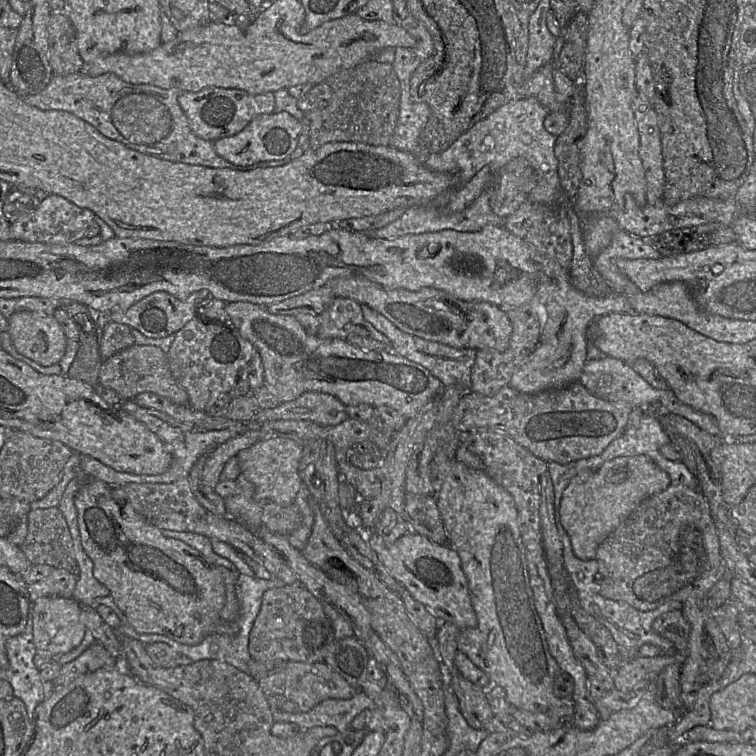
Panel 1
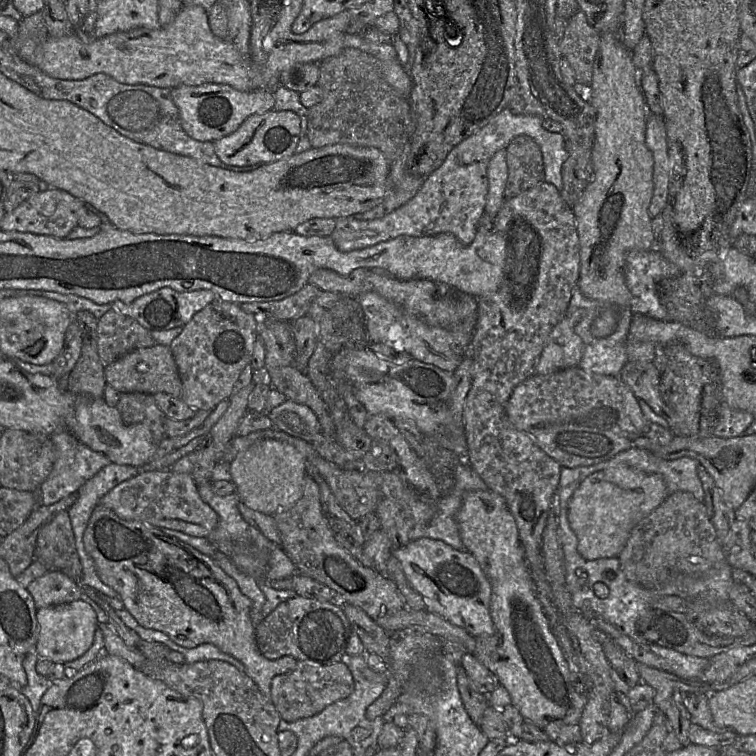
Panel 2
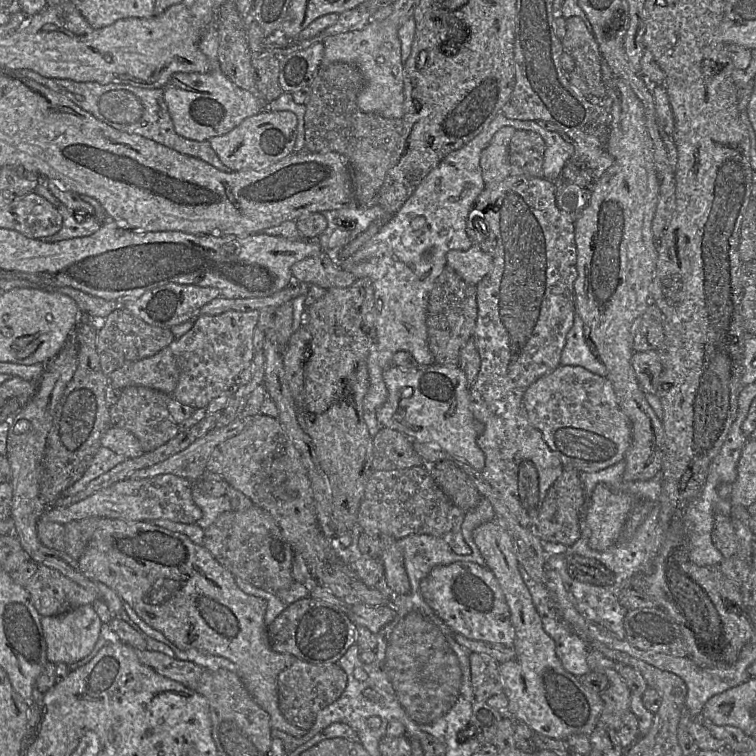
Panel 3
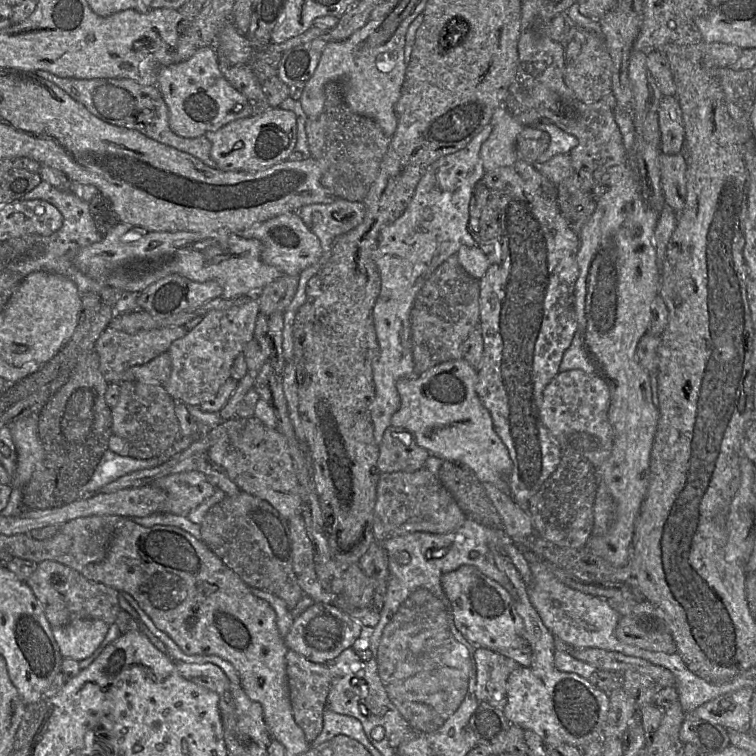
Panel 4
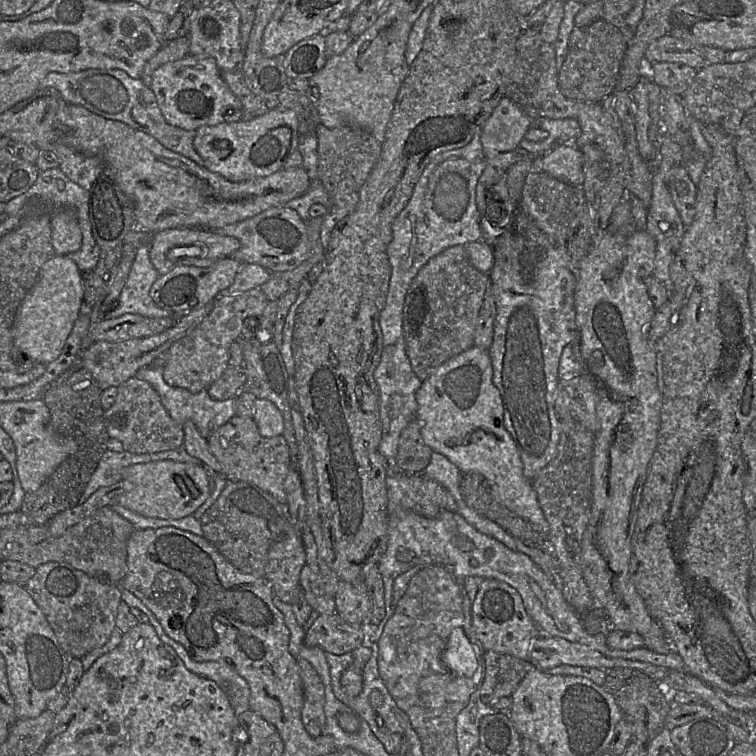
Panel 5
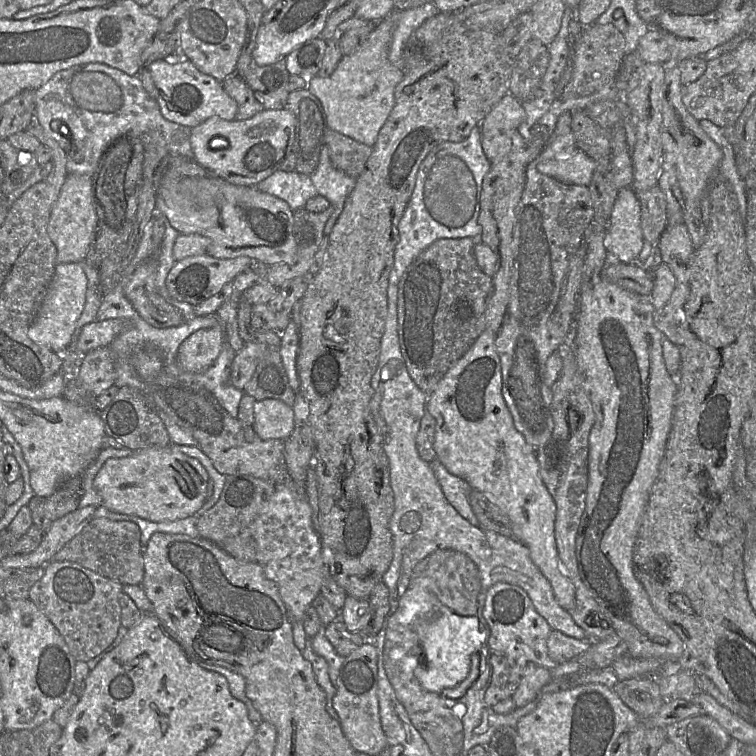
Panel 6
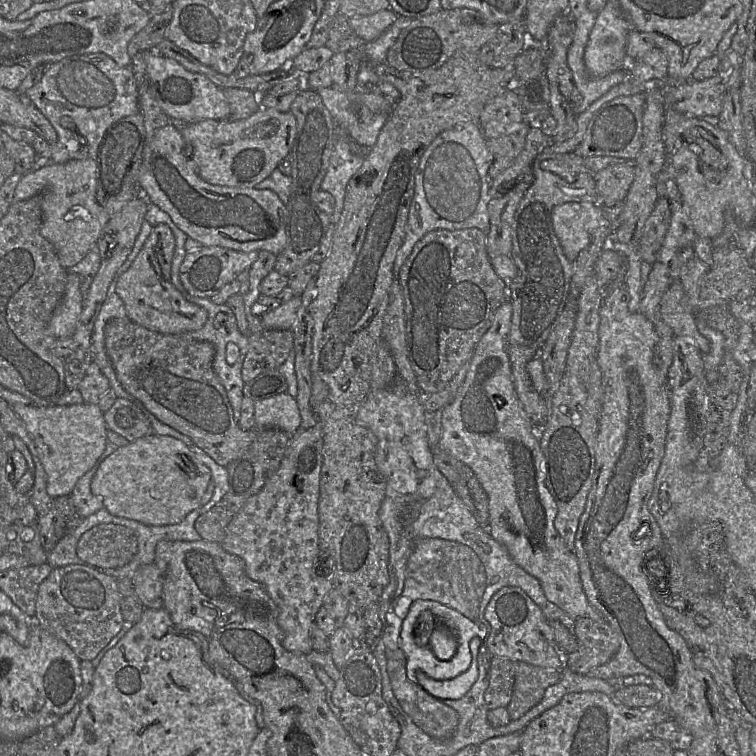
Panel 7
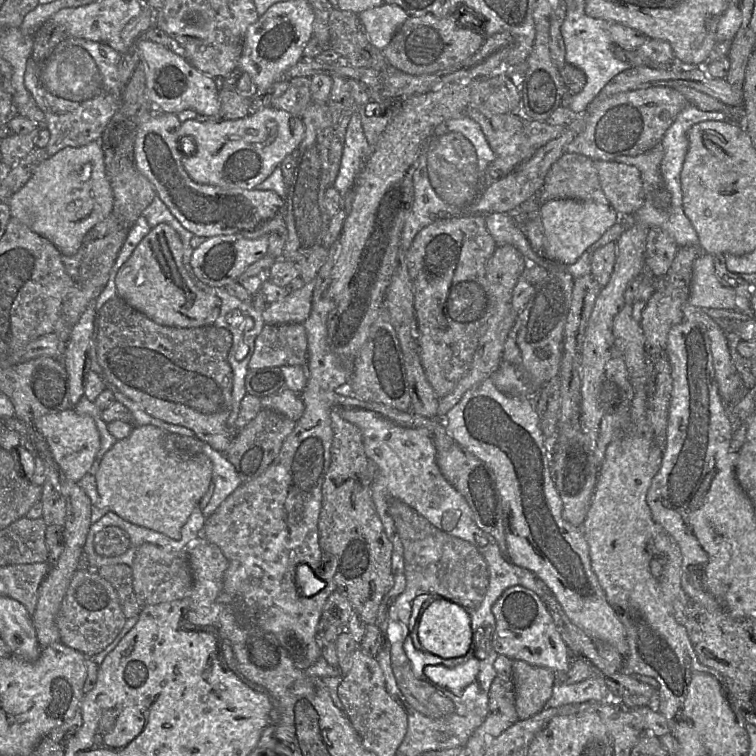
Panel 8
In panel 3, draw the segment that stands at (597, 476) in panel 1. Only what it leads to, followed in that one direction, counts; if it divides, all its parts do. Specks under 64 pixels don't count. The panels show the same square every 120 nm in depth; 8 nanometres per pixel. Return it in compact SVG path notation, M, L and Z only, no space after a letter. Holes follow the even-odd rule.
M603 483L596 485L591 502L584 512L584 521L590 529L588 545L591 549L604 551L618 540L634 503L635 499L628 493L615 491Z

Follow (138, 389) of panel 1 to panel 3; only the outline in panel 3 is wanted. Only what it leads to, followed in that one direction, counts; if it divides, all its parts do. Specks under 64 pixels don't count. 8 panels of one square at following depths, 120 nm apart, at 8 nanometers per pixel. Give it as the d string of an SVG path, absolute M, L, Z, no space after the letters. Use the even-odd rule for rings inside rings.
M166 347L151 357L125 362L108 380L119 389L144 386L171 395L178 384L178 367L172 351Z

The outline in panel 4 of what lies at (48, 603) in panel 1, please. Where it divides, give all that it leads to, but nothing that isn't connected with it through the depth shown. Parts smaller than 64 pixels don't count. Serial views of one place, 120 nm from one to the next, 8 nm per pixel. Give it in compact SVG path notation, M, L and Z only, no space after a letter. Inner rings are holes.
M77 619L52 628L52 634L63 658L82 661L98 648L108 629L102 620Z

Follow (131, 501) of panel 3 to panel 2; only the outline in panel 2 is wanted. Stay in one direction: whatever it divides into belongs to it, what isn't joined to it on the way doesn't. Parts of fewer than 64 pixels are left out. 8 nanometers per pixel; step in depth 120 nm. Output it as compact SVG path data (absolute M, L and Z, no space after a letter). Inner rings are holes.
M170 470L141 472L115 486L100 499L99 504L123 519L178 530L194 537L208 537L219 521L217 513L200 498L191 474Z

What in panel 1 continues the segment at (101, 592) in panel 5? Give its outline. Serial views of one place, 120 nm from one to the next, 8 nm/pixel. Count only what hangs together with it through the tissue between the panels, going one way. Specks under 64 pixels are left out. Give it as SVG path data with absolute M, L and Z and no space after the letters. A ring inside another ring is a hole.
M55 568L43 580L28 585L30 601L33 603L40 597L62 596L73 597L77 577L65 569Z

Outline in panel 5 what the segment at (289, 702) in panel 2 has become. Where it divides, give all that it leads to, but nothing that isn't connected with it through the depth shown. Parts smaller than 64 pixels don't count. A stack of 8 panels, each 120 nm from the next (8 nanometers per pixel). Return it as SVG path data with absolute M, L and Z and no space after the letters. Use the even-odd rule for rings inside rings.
M297 658L302 680L304 703L301 712L303 725L312 737L319 737L325 725L325 688L314 667L305 659Z

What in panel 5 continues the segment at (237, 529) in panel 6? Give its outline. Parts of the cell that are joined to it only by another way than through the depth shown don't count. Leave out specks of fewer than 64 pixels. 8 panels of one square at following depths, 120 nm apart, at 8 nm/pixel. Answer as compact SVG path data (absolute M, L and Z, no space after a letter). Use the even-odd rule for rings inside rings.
M227 481L217 501L200 519L203 537L237 569L255 577L265 577L271 544L280 537L289 521L284 504L254 484Z

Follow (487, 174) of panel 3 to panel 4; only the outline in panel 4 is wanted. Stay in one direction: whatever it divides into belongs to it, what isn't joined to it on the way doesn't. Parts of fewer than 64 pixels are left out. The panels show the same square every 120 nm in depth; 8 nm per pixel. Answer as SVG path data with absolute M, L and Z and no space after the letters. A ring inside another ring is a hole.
M504 105L494 111L490 124L492 132L480 149L480 158L486 172L515 163L518 159L516 138L524 129L524 126L512 117Z

